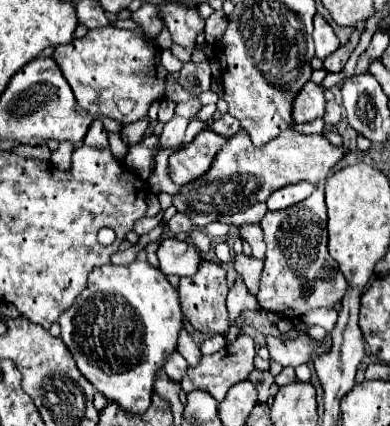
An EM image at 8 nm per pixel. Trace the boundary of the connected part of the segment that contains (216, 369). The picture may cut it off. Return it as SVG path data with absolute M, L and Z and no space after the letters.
M241 334L235 342L227 344L227 346L221 348L219 352L215 352L215 354L211 354L211 356L203 356L203 360L201 360L201 364L199 364L197 368L189 368L187 374L185 374L185 378L183 378L181 388L183 388L185 392L191 392L191 390L195 390L195 388L207 390L213 398L217 398L217 402L221 402L231 386L235 386L235 384L247 380L249 374L255 370L255 364L253 364L255 356L257 356L257 352L255 352L253 340L251 340L247 334Z

